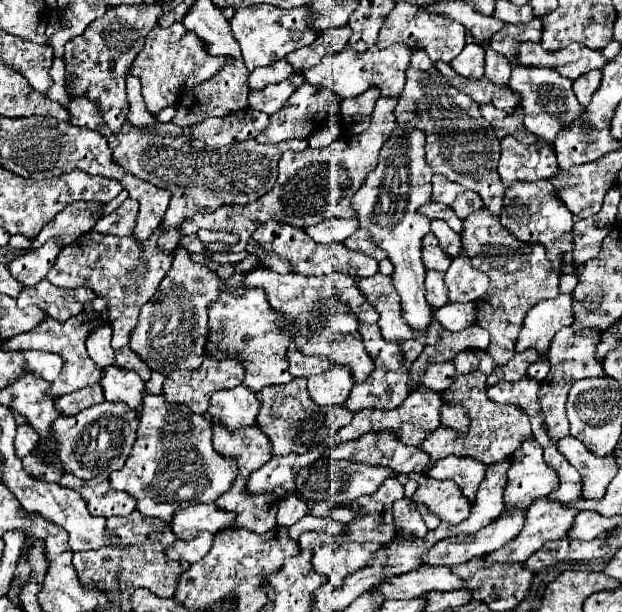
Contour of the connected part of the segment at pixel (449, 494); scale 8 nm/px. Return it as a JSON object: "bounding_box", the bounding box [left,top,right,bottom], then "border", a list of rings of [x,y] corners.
{"bounding_box":[408,472,472,524],"border":[[[411,472],[408,477],[418,482],[418,490],[414,492],[412,500],[426,504],[440,520],[458,524],[468,518],[472,502],[460,494],[460,488],[456,488],[452,480],[434,480],[424,472]]]}

